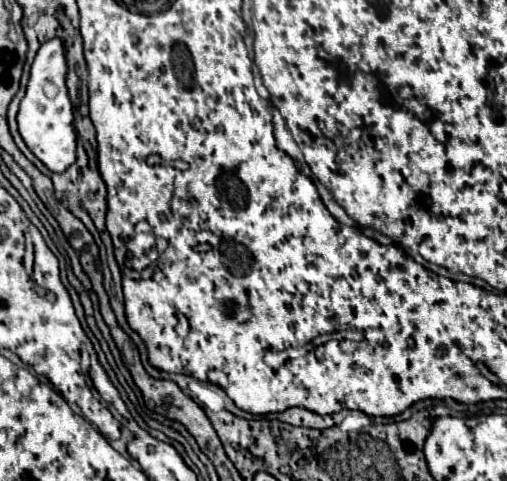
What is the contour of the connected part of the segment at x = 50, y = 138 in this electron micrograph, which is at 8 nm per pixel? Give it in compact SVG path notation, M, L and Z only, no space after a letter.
M55 37L41 45L37 57L31 67L31 79L27 85L27 93L21 101L17 123L19 133L25 139L27 147L41 159L51 171L65 171L77 159L77 129L73 127L73 105L69 99L69 91L65 85L67 79L67 59L65 59L65 43Z

